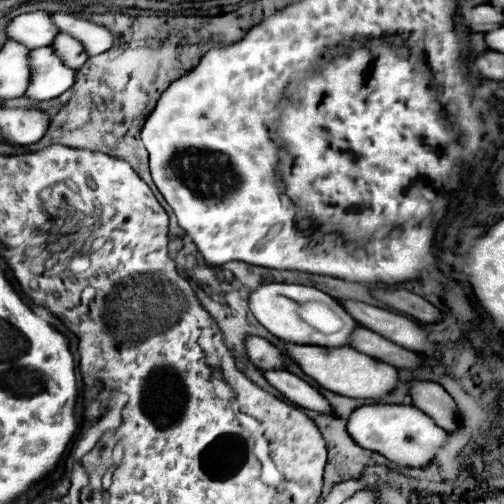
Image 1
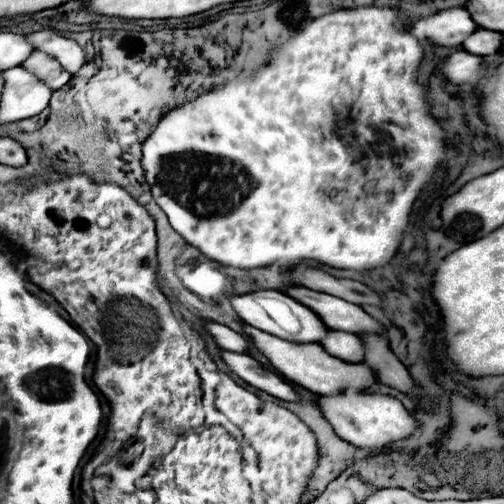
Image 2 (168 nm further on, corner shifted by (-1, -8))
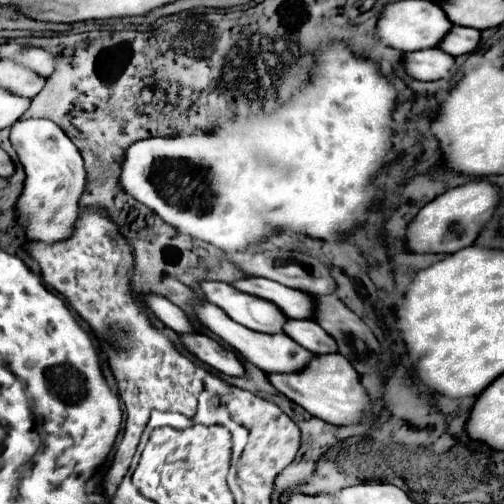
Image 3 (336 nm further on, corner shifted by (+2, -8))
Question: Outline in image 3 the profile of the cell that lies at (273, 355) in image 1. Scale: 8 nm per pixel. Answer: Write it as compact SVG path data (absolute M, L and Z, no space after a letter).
M146 296L144 302L174 332L178 332L178 334L194 334L196 332L190 318L176 304L168 302L164 296Z

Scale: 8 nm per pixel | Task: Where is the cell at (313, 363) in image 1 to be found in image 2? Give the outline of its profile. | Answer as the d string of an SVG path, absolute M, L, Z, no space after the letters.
M247 324L243 328L243 334L275 366L275 370L281 376L285 376L289 382L293 382L297 386L303 386L309 392L315 392L319 396L329 396L329 394L335 394L335 392L341 392L341 390L347 390L347 388L365 390L365 388L371 388L373 382L377 382L375 380L375 374L365 364L349 364L349 362L343 362L343 360L339 360L339 358L323 352L323 348L319 344L287 342L283 338L271 336L271 334L261 332L261 330L257 330L253 326L247 326Z

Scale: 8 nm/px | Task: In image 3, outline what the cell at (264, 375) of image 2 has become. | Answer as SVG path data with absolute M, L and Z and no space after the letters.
M188 334L180 336L182 344L188 352L192 352L196 358L200 358L204 364L216 368L218 372L224 372L228 376L246 376L246 368L240 362L240 358L230 350L212 340L206 334Z

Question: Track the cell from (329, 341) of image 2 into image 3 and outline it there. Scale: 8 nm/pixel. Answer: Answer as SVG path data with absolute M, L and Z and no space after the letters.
M288 320L284 332L314 354L338 352L336 340L332 340L332 336L328 336L328 332L324 332L324 328L312 320Z

